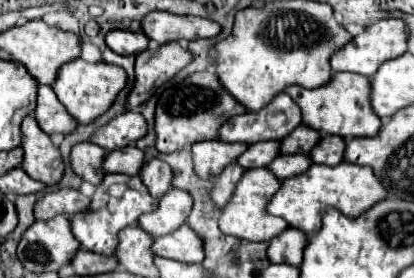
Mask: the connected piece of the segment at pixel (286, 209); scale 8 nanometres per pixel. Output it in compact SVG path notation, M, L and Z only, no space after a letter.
M341 162L339 166L313 164L307 172L283 180L281 190L269 202L267 212L287 220L291 228L299 228L305 234L313 234L319 232L319 216L327 208L335 208L349 216L359 216L359 212L365 212L367 208L371 208L371 204L377 204L385 198L387 190L383 188L383 184L379 184L379 178L375 176L375 172L371 172L371 168L355 166L351 162Z

